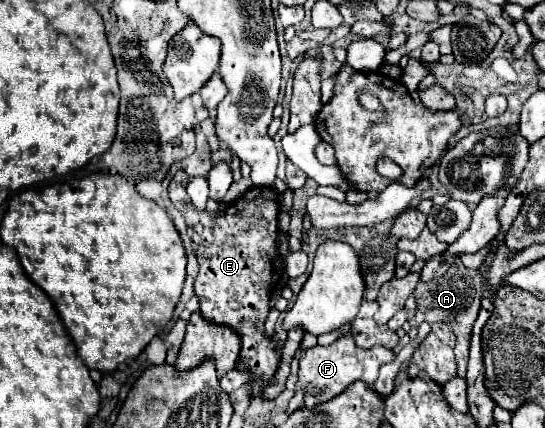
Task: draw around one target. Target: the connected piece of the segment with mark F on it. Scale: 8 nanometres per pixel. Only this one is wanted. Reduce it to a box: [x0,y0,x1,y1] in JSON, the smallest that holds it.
[298,335,394,407]

